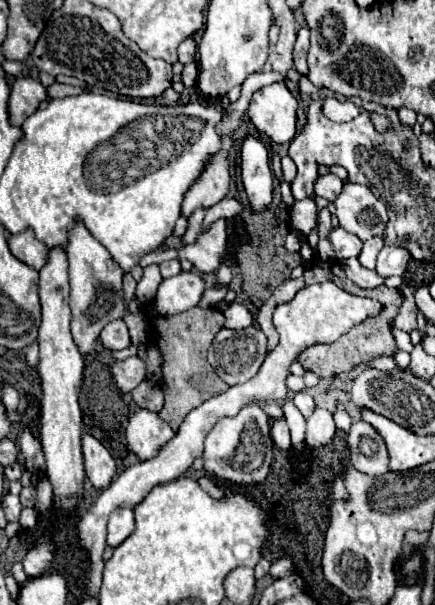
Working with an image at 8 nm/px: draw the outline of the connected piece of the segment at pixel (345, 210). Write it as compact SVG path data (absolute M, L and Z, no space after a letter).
M344 184L334 206L340 226L358 236L362 242L384 234L388 222L386 204L380 202L368 186Z

